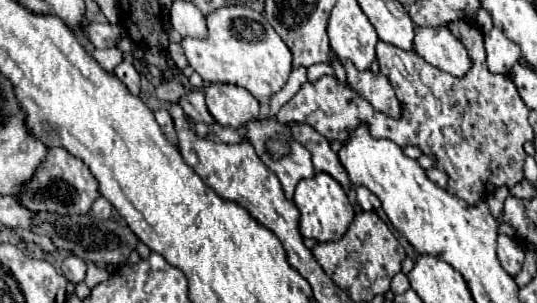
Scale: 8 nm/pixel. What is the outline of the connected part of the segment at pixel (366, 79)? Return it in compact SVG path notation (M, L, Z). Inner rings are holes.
M345 60L343 66L347 72L347 84L359 96L363 96L375 110L389 114L391 118L401 118L401 102L397 102L389 78L385 78L383 74L373 74L371 70L359 72L349 60Z

